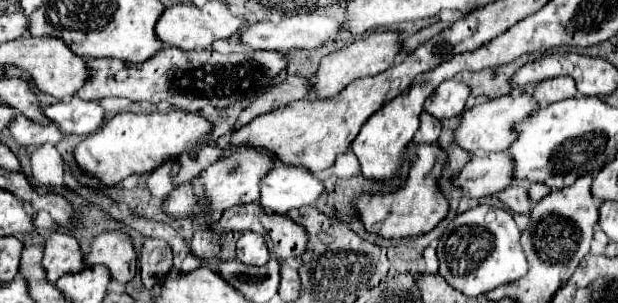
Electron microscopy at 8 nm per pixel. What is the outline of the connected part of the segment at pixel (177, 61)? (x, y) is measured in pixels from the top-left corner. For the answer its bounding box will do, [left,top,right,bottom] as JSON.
[77,48,289,112]

